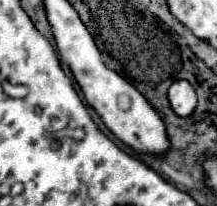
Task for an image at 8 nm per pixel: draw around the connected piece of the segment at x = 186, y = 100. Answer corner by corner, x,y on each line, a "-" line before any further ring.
174,81
168,89
168,101
178,117
190,117
196,109
196,91
188,81

